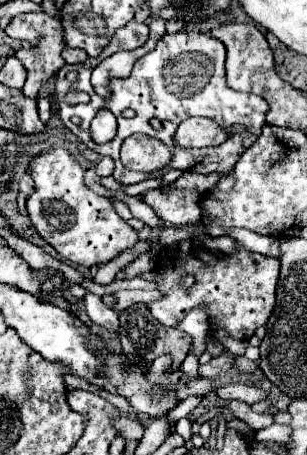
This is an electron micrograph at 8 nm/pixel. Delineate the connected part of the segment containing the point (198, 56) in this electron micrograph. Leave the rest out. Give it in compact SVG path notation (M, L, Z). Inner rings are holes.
M130 21L126 26L120 28L110 43L102 50L96 58L88 58L82 66L64 66L58 74L56 74L56 98L58 98L58 106L60 106L60 118L66 124L66 128L70 132L74 132L78 136L80 142L84 142L90 150L98 152L100 156L110 156L116 162L114 168L114 178L121 184L131 185L142 182L146 178L150 178L144 172L136 172L126 170L122 166L122 162L118 160L118 152L122 142L132 136L134 132L142 132L142 134L152 134L154 138L162 140L166 146L172 148L174 158L172 162L164 168L164 172L168 170L182 170L182 172L200 172L200 174L212 174L214 170L226 170L226 174L230 174L234 170L234 162L238 162L240 154L244 154L256 140L260 134L260 128L266 122L266 112L268 112L268 104L254 94L246 94L246 92L236 92L230 90L226 84L226 74L224 74L224 60L226 60L226 50L224 44L216 38L212 38L210 34L202 34L202 32L176 32L176 34L166 34L158 40L158 46L148 52L144 58L140 58L134 64L132 74L126 80L112 80L112 98L110 98L110 112L116 116L118 120L118 134L114 136L114 140L110 140L108 144L94 144L90 138L90 122L96 116L96 112L100 108L104 108L104 99L94 93L90 79L94 64L98 64L105 58L120 50L133 50L144 45L149 36L149 28L146 24ZM68 70L76 70L78 78L76 82L68 82L66 80L66 72ZM70 90L88 92L90 102L88 104L78 104L78 106L68 106L64 102L64 96ZM132 108L136 112L136 116L132 120L126 120L122 116L122 110ZM78 116L80 122L74 122L72 118ZM188 116L210 116L210 120L218 122L222 128L230 128L232 124L244 124L248 126L248 130L242 134L242 138L236 138L236 134L230 134L222 144L212 146L212 148L194 148L190 154L190 148L174 148L174 132L178 128L178 124L182 120L186 120ZM158 118L162 122L160 130L154 130L150 126L150 120Z

